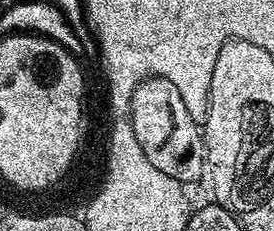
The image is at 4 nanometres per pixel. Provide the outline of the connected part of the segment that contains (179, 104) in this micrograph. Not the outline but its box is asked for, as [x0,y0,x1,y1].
[127,75,206,185]

